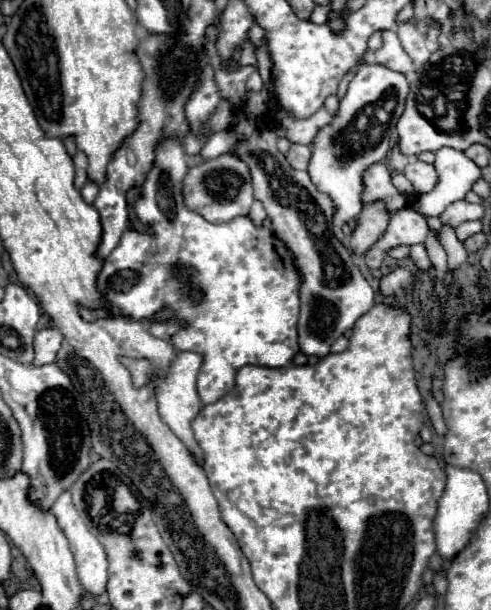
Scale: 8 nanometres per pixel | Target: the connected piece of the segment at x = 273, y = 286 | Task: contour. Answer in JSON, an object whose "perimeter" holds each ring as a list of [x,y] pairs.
{"perimeter":[[[167,137],[165,141],[161,141],[155,149],[155,159],[153,159],[153,165],[151,169],[147,171],[147,177],[145,177],[145,183],[141,187],[141,197],[137,199],[135,203],[135,213],[137,217],[141,219],[141,223],[145,223],[149,229],[153,229],[153,235],[145,235],[145,233],[137,233],[131,225],[129,229],[123,233],[119,245],[113,249],[113,253],[103,261],[103,267],[97,275],[97,289],[99,293],[103,295],[103,303],[105,307],[109,309],[109,315],[111,317],[117,317],[117,315],[127,315],[127,317],[133,317],[133,319],[145,319],[145,317],[151,317],[153,313],[157,313],[159,309],[163,307],[171,307],[175,311],[175,315],[171,319],[179,319],[179,321],[185,321],[187,327],[181,329],[175,337],[173,337],[173,343],[177,347],[177,351],[195,351],[195,353],[201,353],[203,355],[203,367],[201,367],[201,373],[199,373],[199,379],[197,379],[197,391],[199,391],[199,397],[205,405],[209,403],[215,403],[219,397],[223,397],[225,393],[229,393],[235,385],[235,375],[237,371],[243,367],[243,365],[261,365],[261,367],[285,367],[291,363],[293,355],[299,351],[299,345],[297,345],[297,317],[299,317],[299,271],[295,269],[295,263],[293,263],[293,257],[289,255],[289,249],[275,237],[273,229],[271,229],[271,221],[265,219],[263,227],[255,227],[251,223],[249,217],[235,217],[227,223],[209,223],[205,221],[199,213],[191,211],[185,207],[185,201],[183,201],[183,179],[187,175],[187,163],[185,163],[185,151],[183,151],[183,143],[181,139],[177,137]]]}

